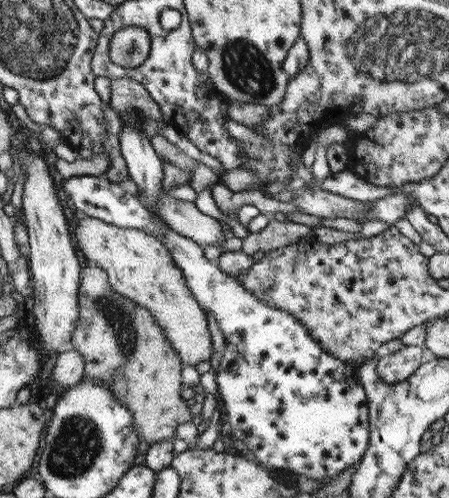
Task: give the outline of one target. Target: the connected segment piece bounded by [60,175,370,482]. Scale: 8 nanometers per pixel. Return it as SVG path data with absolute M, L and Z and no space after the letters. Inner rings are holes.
M95 175L73 176L62 179L61 188L70 196L79 215L92 216L120 228L140 228L152 234L169 250L175 266L183 274L188 290L205 313L210 313L218 323L226 339L226 350L220 358L216 373L217 390L224 402L226 420L232 428L231 434L254 454L260 465L266 464L275 475L290 472L302 474L312 480L328 482L336 478L347 466L357 464L368 449L370 421L368 397L360 383L358 367L348 365L327 350L316 340L292 314L280 308L271 308L260 297L244 287L236 277L225 273L219 266L212 265L206 258L202 246L192 239L180 235L160 217L150 213L138 196L126 192L118 182L108 181Z

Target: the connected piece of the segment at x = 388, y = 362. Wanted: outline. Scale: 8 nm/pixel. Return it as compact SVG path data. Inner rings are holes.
M404 344L398 352L391 352L379 360L377 374L385 384L405 381L422 365L422 352L423 346Z

